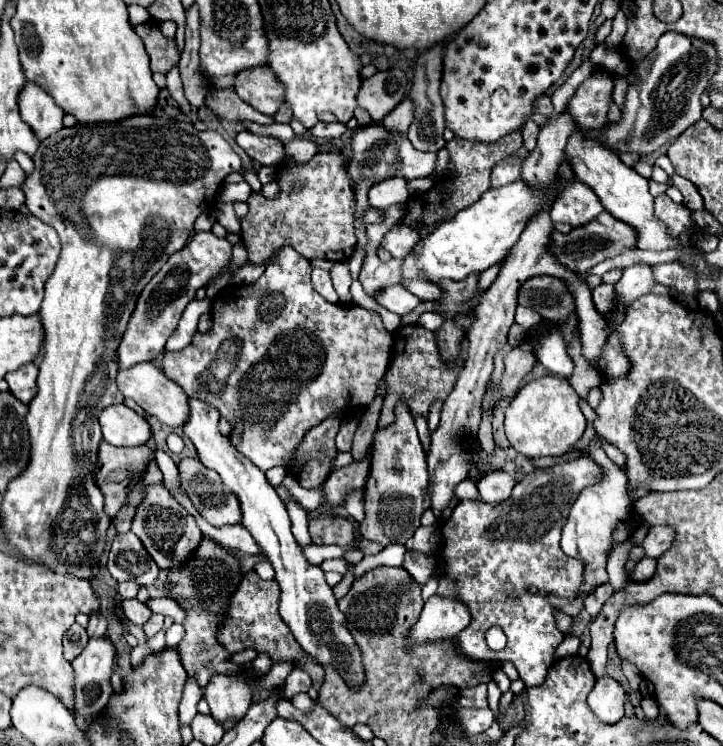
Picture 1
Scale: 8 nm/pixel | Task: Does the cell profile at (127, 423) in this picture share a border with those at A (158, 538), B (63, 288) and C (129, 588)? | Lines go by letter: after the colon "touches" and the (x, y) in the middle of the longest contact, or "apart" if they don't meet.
A: apart
B: touches (99, 415)
C: apart

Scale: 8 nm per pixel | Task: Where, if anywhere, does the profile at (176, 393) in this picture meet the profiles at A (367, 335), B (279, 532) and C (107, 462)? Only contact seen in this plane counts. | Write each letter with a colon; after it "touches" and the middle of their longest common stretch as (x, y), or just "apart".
A: touches (175, 382)
B: touches (187, 413)
C: apart

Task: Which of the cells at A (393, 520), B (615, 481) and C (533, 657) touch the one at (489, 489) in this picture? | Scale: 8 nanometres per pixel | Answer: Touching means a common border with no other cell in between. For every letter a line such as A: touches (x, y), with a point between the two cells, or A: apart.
A: apart
B: apart
C: touches (501, 501)

